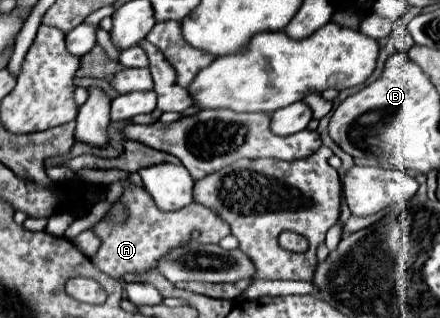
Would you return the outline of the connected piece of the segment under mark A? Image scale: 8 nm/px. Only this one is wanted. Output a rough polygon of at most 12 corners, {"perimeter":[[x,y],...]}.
{"perimeter":[[141,187],[123,225],[93,227],[91,261],[113,279],[157,267],[193,231],[219,243],[229,225],[201,203],[161,211]]}

